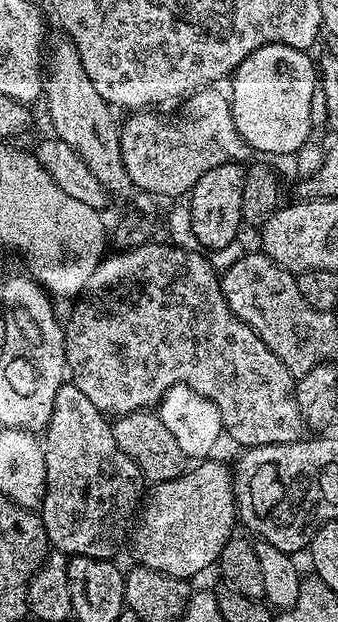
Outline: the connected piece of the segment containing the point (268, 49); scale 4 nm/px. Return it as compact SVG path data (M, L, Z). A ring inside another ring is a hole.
M266 43L261 49L249 53L249 57L245 57L245 61L241 61L239 68L233 72L229 90L231 115L252 152L264 151L267 155L291 157L312 138L311 106L313 93L317 90L317 63L311 57L308 52L298 51L289 45Z

